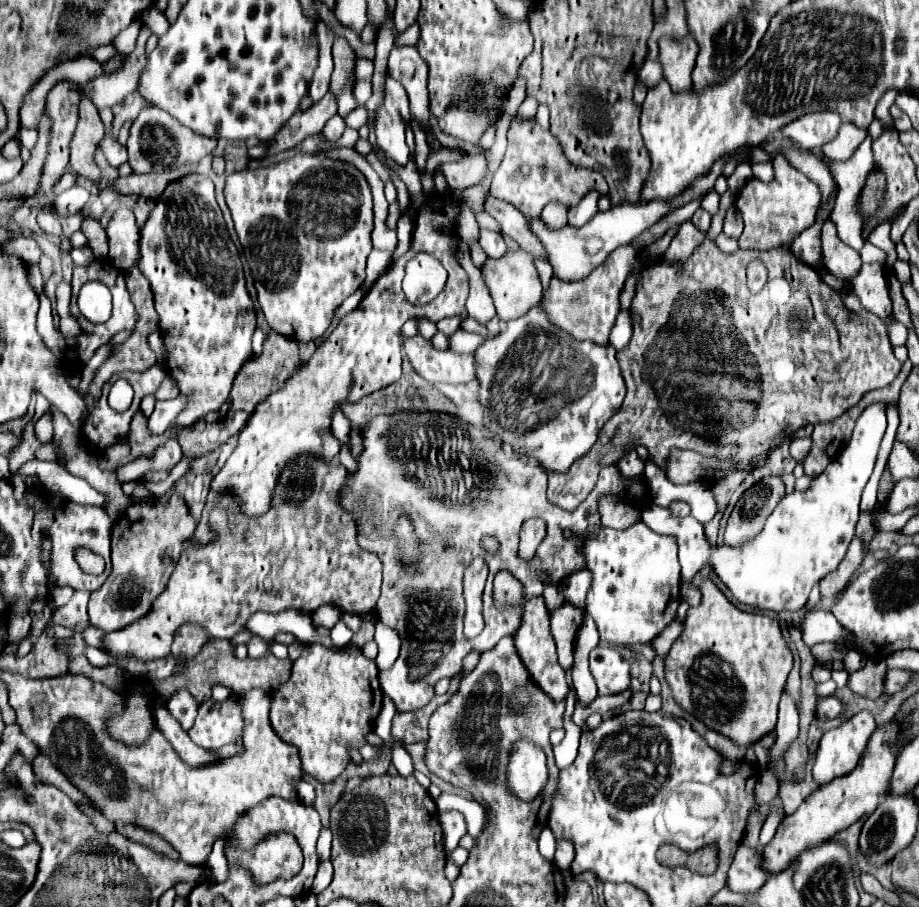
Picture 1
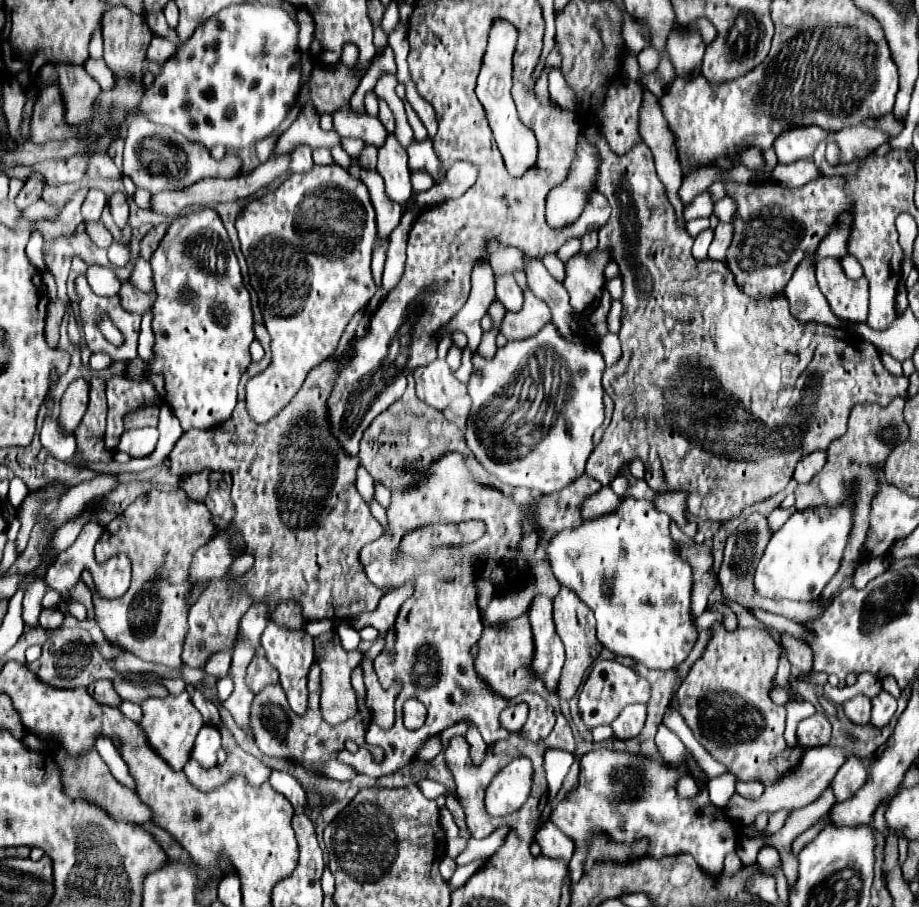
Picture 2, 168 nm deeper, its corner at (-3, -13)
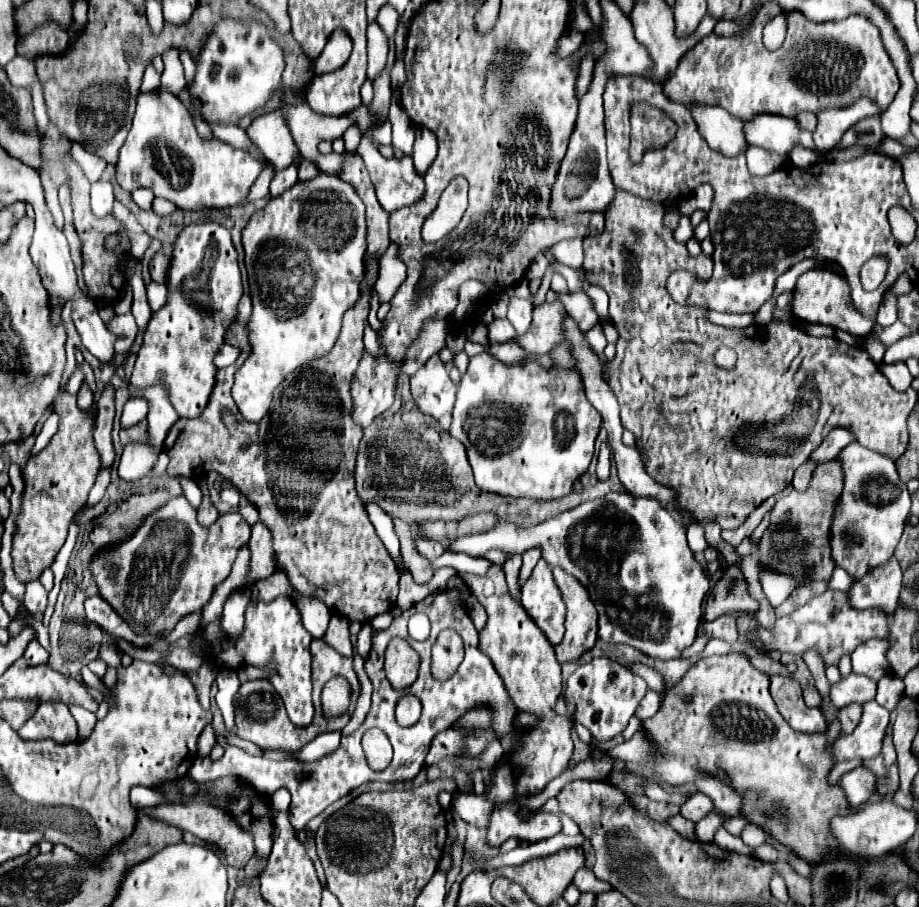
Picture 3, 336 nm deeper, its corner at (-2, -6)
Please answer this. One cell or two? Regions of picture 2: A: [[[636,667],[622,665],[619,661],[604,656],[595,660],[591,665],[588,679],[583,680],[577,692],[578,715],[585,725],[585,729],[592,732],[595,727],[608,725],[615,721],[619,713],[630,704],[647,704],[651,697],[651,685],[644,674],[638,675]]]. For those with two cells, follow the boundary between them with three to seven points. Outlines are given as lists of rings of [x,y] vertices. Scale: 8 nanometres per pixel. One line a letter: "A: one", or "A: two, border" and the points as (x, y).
A: one

